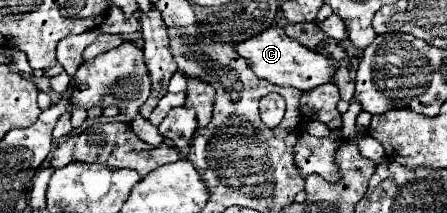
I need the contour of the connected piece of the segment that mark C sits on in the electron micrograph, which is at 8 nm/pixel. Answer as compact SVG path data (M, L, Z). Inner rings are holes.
M271 27L261 35L239 43L235 49L243 59L247 59L247 65L255 71L259 79L281 87L295 87L299 91L311 91L323 83L331 83L335 71L339 69L339 63L335 59L315 53L303 47L299 41L289 39L281 27Z

